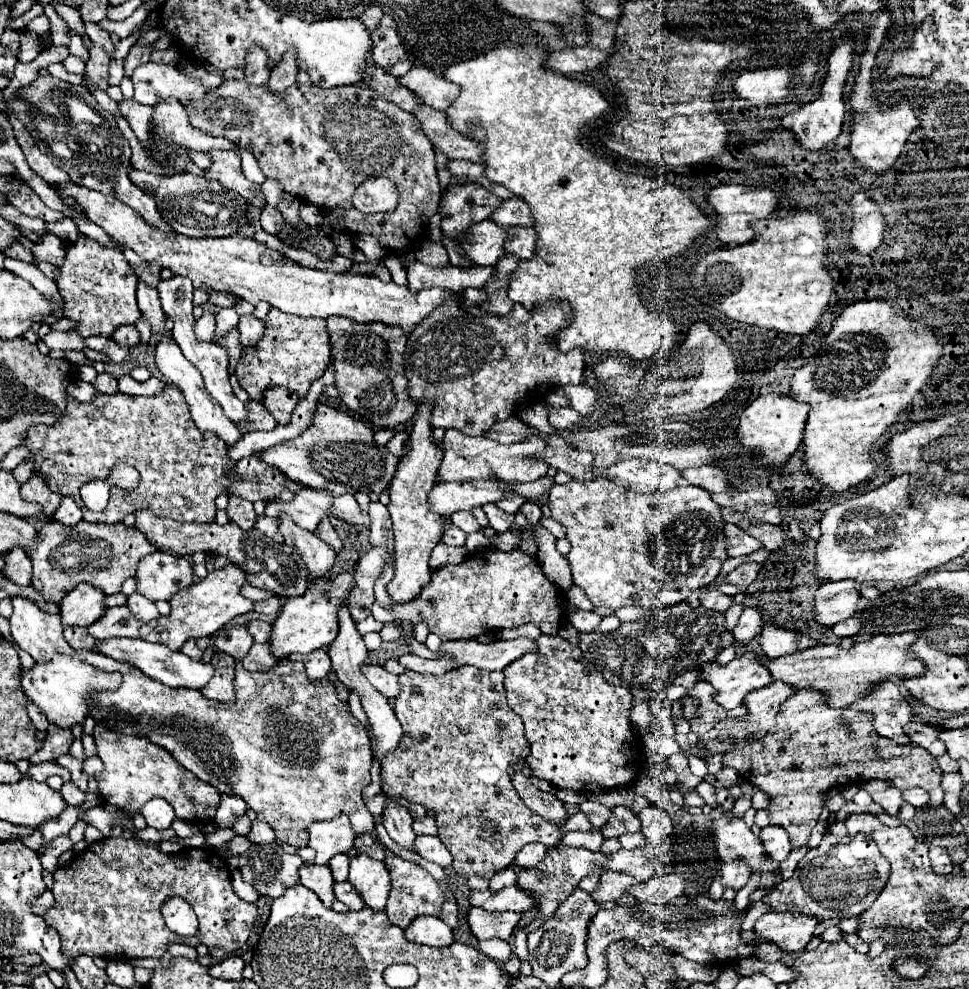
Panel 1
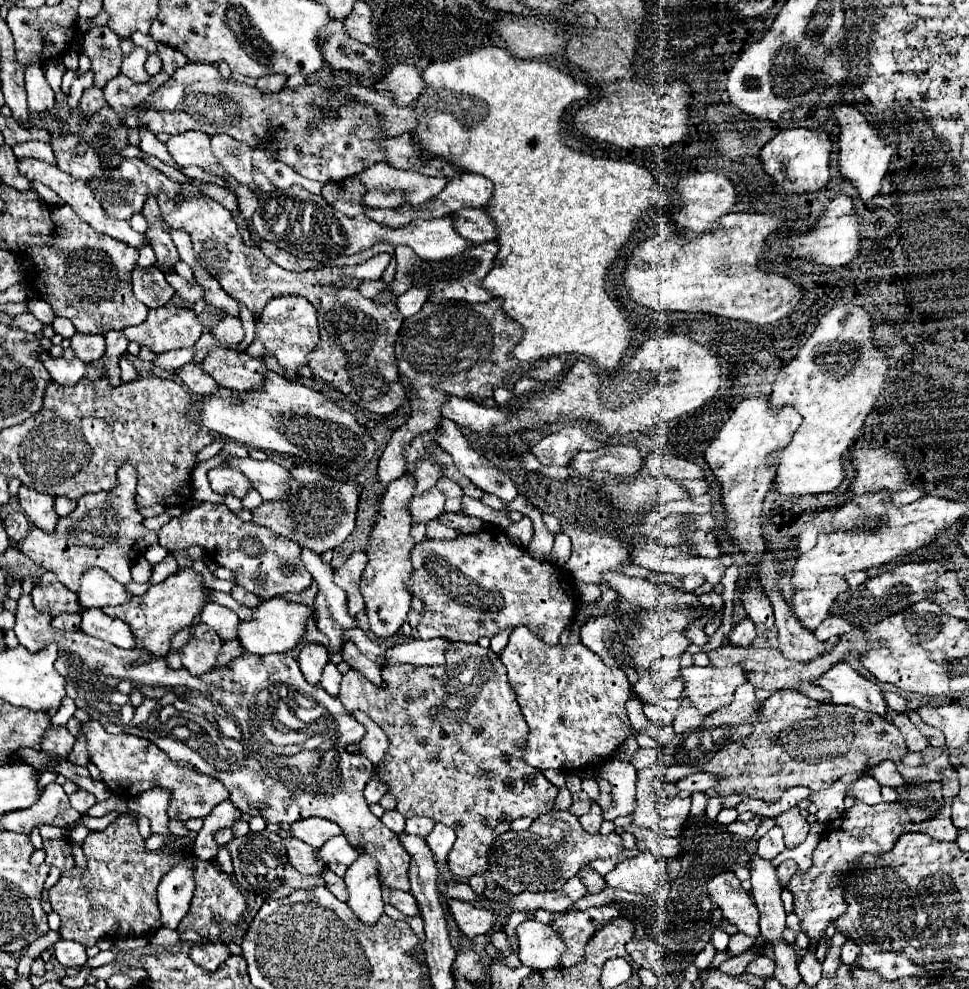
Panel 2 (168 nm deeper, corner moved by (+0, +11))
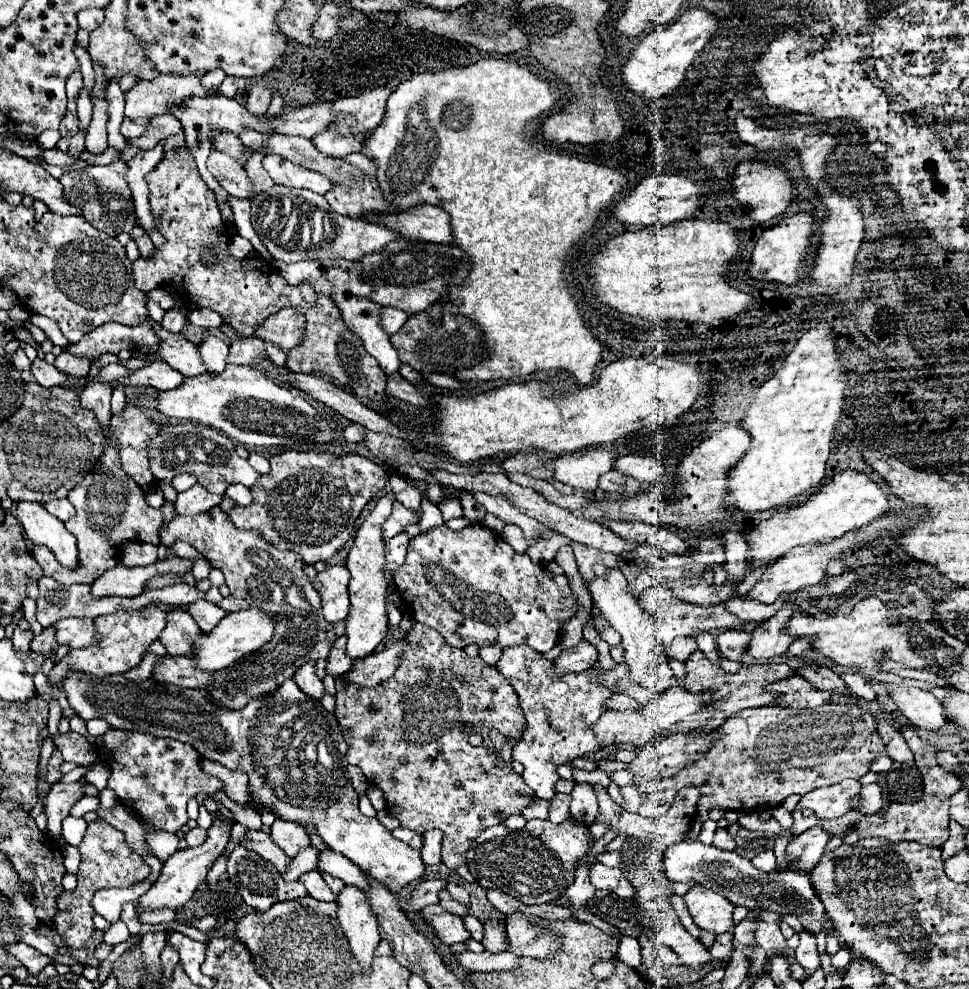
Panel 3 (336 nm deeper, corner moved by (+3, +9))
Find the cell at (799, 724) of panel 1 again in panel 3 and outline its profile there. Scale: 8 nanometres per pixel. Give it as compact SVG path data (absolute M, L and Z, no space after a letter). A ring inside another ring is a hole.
M824 704L824 706L814 708L814 710L780 708L780 706L762 706L762 708L752 708L752 710L740 710L740 712L732 714L730 718L726 718L716 732L720 734L720 738L712 742L712 746L708 748L708 752L698 762L694 762L692 766L686 766L682 770L682 780L686 784L694 784L694 786L698 786L702 790L702 808L704 810L710 810L714 806L720 806L724 810L734 810L734 812L764 812L764 810L770 810L770 808L780 806L782 800L788 798L790 794L806 794L806 792L810 792L814 788L832 786L832 784L842 782L846 778L858 780L858 778L862 778L868 772L868 766L874 760L874 756L878 752L884 752L884 742L880 742L880 736L876 734L876 720L874 720L874 716L870 716L868 712L864 712L858 704Z

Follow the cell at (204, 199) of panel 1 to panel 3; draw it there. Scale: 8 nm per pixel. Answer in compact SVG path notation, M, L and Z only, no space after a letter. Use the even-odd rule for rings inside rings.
M118 160L108 166L86 166L84 170L72 170L60 176L60 182L64 186L64 200L72 202L72 206L80 206L84 220L90 222L96 230L106 232L108 236L130 232L130 228L136 224L132 194L126 182L126 168L126 162Z

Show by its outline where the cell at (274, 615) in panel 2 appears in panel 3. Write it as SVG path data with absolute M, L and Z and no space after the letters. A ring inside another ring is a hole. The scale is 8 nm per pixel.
M256 608L226 614L214 630L210 630L208 634L202 634L196 640L196 644L192 644L192 656L196 660L194 666L204 672L214 672L214 670L232 666L244 654L250 654L252 650L258 650L258 646L264 646L264 642L272 638L272 632L274 632L272 626L274 626L272 618L266 612Z

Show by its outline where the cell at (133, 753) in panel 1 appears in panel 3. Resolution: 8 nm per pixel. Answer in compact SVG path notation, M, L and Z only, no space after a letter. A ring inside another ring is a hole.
M110 730L104 736L104 754L112 770L108 788L112 788L122 806L156 830L178 832L188 822L186 804L198 794L212 794L222 790L220 780L200 770L198 752L174 738L156 738L140 730Z

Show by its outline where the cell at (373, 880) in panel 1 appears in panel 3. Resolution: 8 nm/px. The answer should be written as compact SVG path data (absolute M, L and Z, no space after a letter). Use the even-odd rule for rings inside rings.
M346 886L338 894L338 922L348 938L350 950L356 958L356 962L362 966L362 972L370 970L372 954L380 942L378 934L378 922L374 914L370 912L370 906L366 902L366 896L356 886Z

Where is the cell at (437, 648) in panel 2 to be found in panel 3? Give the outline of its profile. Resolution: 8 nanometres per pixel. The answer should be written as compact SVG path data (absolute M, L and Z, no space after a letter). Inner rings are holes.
M396 642L380 650L378 654L366 656L364 660L354 660L354 666L344 676L344 680L358 688L378 686L380 682L388 680L394 674L394 666L398 664L396 658L400 658L400 650L404 650L404 642Z

